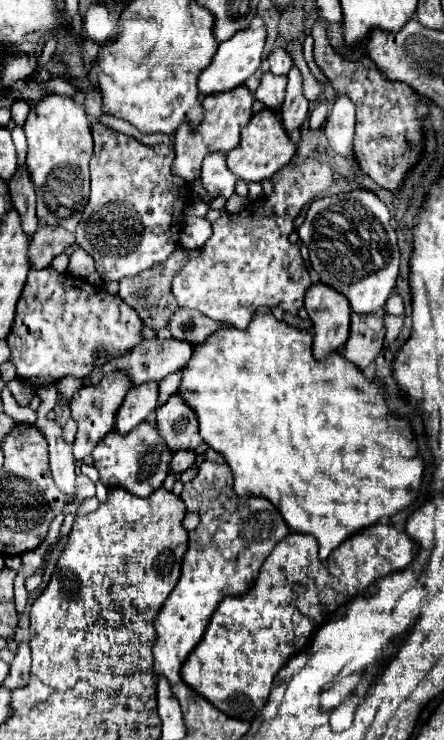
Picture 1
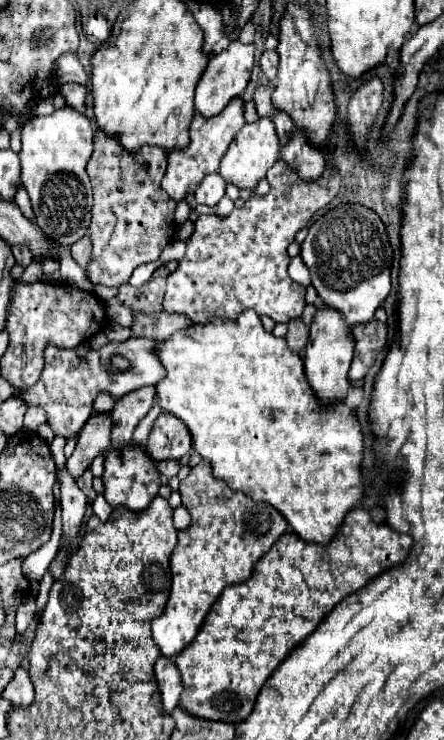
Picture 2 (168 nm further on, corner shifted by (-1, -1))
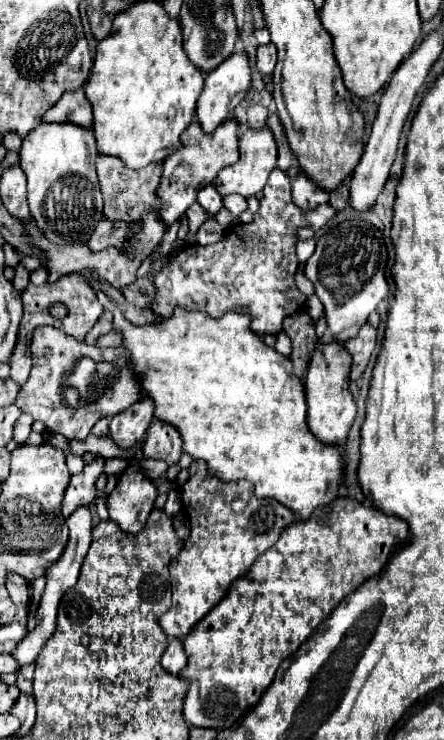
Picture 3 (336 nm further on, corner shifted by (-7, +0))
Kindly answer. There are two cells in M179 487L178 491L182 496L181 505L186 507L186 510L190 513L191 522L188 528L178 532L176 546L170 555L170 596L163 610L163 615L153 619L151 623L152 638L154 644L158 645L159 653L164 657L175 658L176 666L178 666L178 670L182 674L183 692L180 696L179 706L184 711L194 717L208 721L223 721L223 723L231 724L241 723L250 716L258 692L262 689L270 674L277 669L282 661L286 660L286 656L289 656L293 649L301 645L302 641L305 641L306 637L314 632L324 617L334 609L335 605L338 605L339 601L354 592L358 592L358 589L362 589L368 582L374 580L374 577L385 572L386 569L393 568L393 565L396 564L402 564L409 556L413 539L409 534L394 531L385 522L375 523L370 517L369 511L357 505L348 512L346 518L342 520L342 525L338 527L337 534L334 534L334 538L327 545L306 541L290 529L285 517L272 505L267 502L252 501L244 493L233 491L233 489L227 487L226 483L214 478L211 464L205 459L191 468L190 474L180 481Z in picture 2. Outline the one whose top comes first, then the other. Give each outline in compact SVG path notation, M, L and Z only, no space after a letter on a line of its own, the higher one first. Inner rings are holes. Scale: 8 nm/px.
M205 459L191 468L190 474L180 481L179 487L178 491L182 496L181 505L190 513L191 522L188 528L178 532L176 546L170 555L170 596L163 615L153 619L151 623L154 644L158 645L159 653L170 658L178 656L182 649L197 636L202 622L205 621L206 615L221 596L222 591L249 580L254 565L265 556L280 536L290 529L285 517L272 505L267 502L252 501L244 493L233 491L226 483L214 478L211 464Z
M359 505L351 509L346 515L346 518L342 520L342 525L338 527L337 534L334 534L334 538L327 545L306 541L305 539L301 539L293 530L287 530L287 533L283 533L278 541L266 552L265 556L262 556L261 560L254 565L253 574L250 574L249 580L243 581L242 584L232 585L230 588L222 591L221 596L218 597L217 601L210 608L208 615L206 615L205 621L202 622L197 636L175 657L176 666L178 666L178 670L182 674L183 692L180 696L179 706L184 711L194 717L199 717L199 719L223 721L223 723L237 724L247 719L250 713L252 713L258 692L262 689L270 674L277 669L282 661L286 660L286 656L289 656L289 653L293 652L293 649L301 645L302 641L305 641L306 637L314 632L324 617L334 609L334 606L338 605L339 601L342 601L348 595L358 592L358 589L362 589L368 582L374 580L374 577L385 572L386 569L393 568L393 565L396 564L402 564L406 560L406 557L409 556L410 548L413 545L412 536L394 531L385 522L375 523L368 512L368 510L361 508Z

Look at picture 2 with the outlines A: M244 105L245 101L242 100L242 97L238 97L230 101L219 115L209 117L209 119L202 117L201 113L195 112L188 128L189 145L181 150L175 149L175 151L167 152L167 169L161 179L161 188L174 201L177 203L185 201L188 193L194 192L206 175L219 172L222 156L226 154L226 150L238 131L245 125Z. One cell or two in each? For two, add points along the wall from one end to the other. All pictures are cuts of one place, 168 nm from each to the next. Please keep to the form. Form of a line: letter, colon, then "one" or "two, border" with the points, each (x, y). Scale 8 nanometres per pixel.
A: one

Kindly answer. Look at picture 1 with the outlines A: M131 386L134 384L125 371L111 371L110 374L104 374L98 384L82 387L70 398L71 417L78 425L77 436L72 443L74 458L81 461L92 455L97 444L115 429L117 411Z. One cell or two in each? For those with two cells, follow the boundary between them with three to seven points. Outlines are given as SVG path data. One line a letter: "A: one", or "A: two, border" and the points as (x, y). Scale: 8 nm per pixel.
A: one

